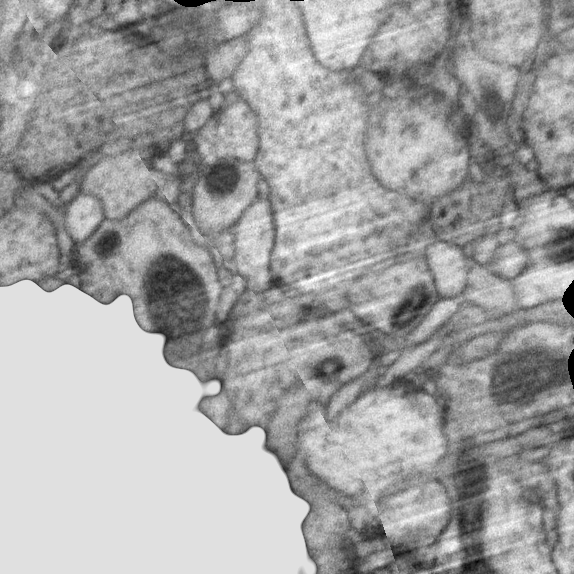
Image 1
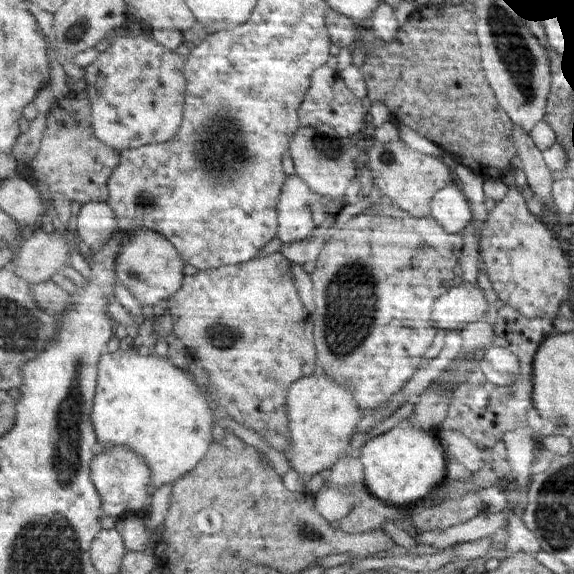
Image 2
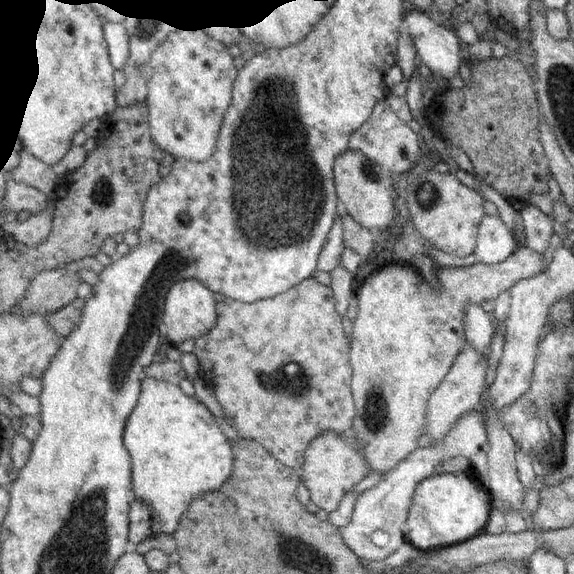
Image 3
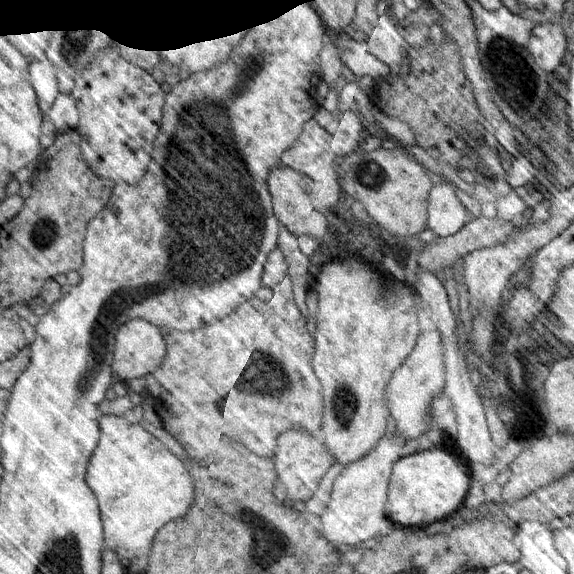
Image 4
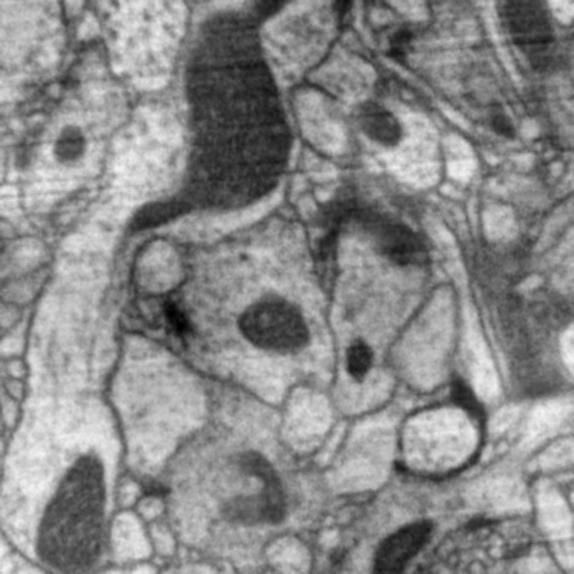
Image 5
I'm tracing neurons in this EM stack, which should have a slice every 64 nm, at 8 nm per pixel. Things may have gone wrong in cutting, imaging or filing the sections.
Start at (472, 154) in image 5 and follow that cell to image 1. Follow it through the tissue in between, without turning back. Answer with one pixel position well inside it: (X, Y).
(81, 216)

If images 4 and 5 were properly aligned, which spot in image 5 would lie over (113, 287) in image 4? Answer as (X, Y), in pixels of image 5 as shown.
(139, 205)

